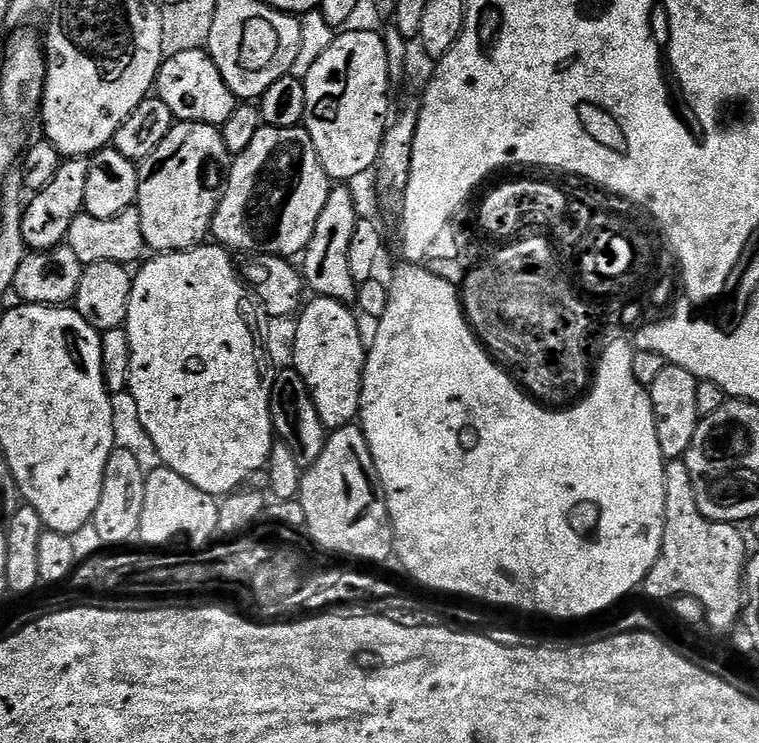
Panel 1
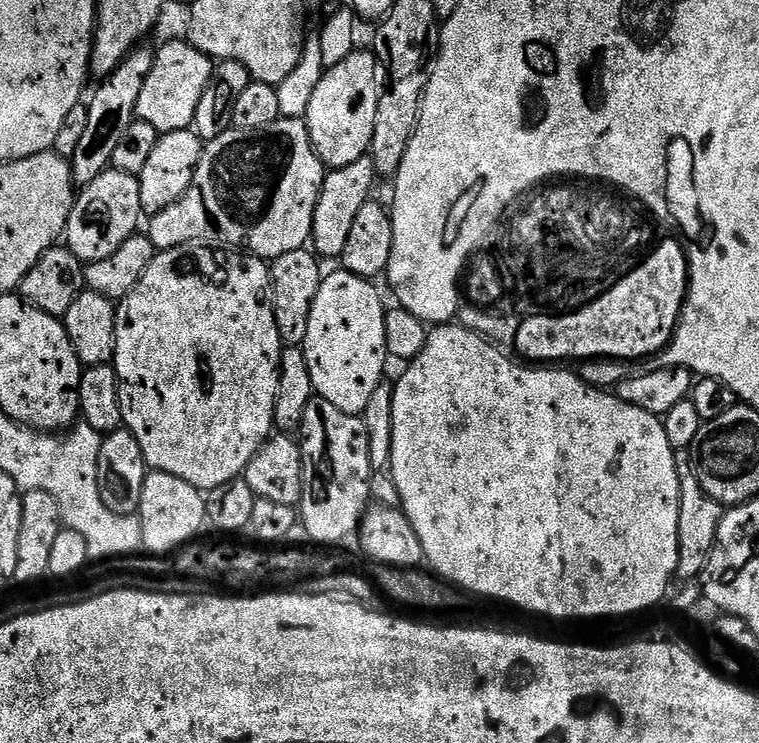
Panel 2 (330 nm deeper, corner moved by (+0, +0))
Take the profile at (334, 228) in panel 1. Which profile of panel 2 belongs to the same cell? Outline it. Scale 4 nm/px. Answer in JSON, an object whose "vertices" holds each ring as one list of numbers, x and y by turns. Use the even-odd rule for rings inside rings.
{"vertices":[[371,155,358,158,358,162,350,162,350,166,333,168,324,177,324,185,314,210,312,223,311,247,321,257,337,257,346,250,346,238,350,238,350,230,354,227,354,217,358,210,373,195,372,187,378,183,376,167]]}

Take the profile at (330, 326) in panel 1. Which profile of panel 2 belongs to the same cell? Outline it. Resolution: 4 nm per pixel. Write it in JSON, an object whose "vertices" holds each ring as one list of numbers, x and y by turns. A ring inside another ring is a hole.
{"vertices":[[343,270,321,279,310,310,310,330,302,345,315,395,326,398,351,416,366,410,370,396,385,379,387,352,386,305,376,293,377,285]]}

